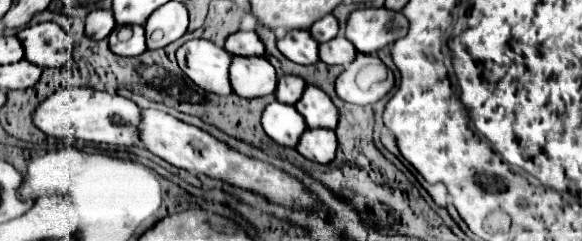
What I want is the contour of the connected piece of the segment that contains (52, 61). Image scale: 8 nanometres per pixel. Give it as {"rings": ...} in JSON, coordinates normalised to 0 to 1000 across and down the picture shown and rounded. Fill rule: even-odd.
{"rings":[[[65,95],[38,120],[31,162],[41,195],[41,245],[76,278],[107,278],[127,203],[127,162],[96,95]]]}

